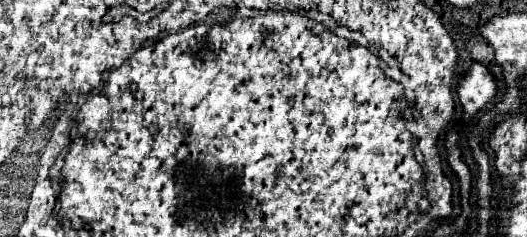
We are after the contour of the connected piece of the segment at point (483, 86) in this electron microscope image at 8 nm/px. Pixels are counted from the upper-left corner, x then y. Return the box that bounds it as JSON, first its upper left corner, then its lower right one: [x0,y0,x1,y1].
[457,63,497,116]

